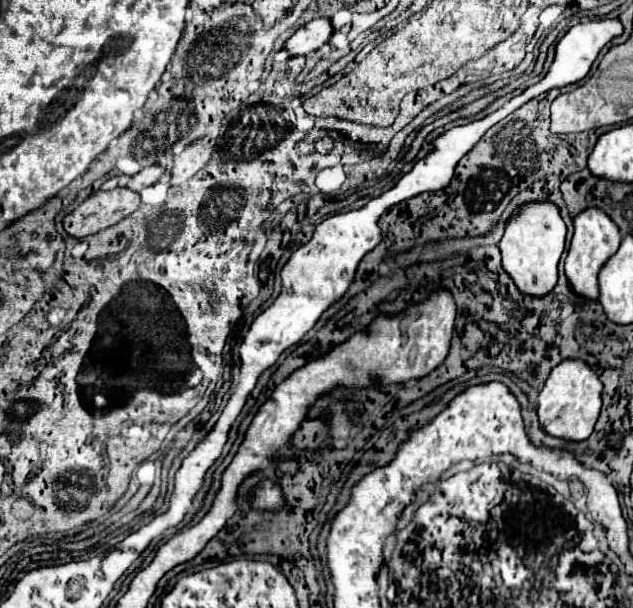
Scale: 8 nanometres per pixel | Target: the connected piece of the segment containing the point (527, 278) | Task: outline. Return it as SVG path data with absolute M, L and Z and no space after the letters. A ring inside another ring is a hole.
M555 202L521 204L505 222L505 234L499 240L503 268L515 280L517 288L531 296L545 296L557 284L557 264L565 248L565 222Z

